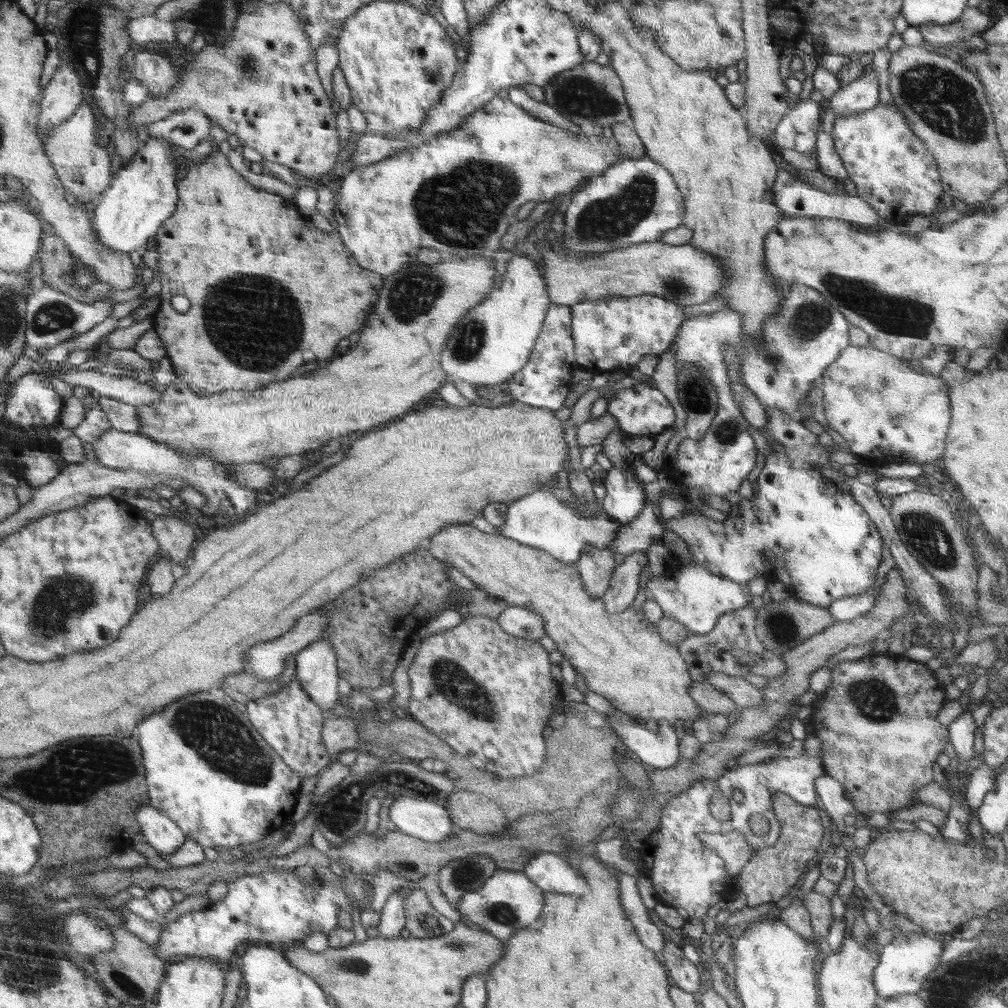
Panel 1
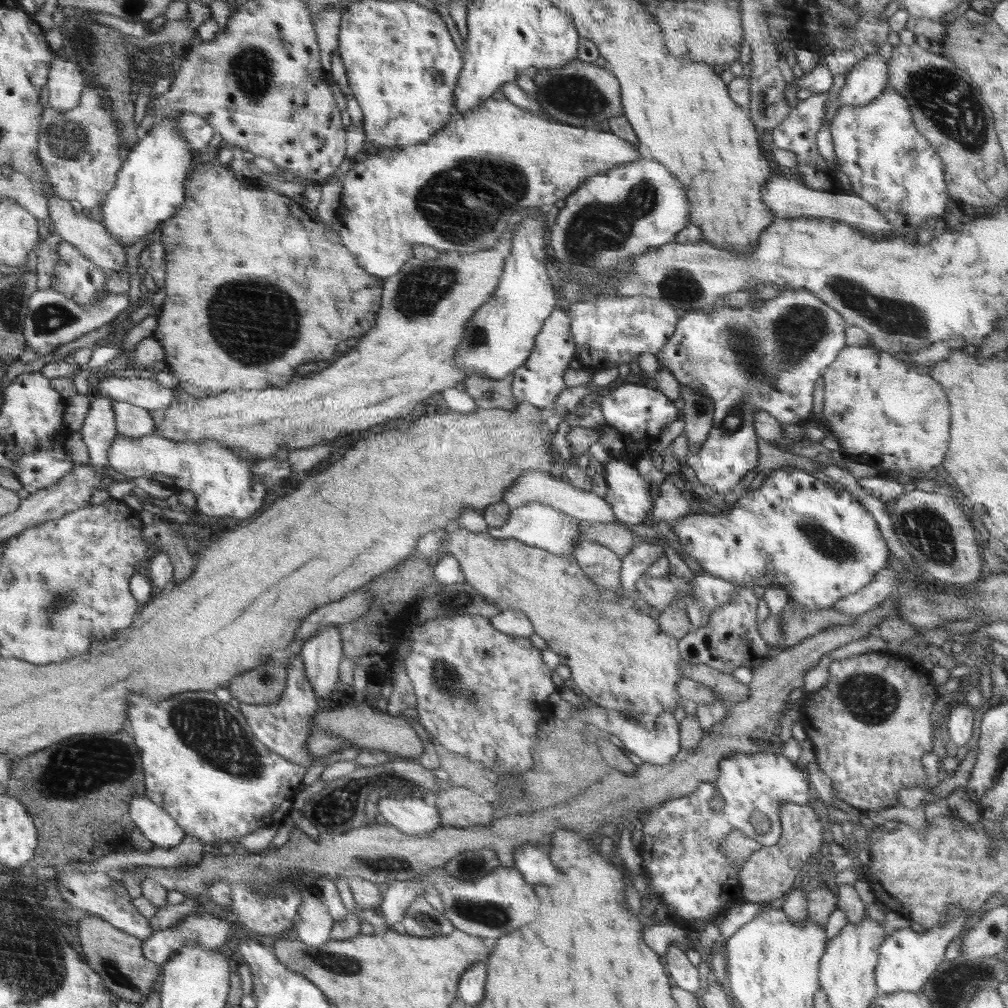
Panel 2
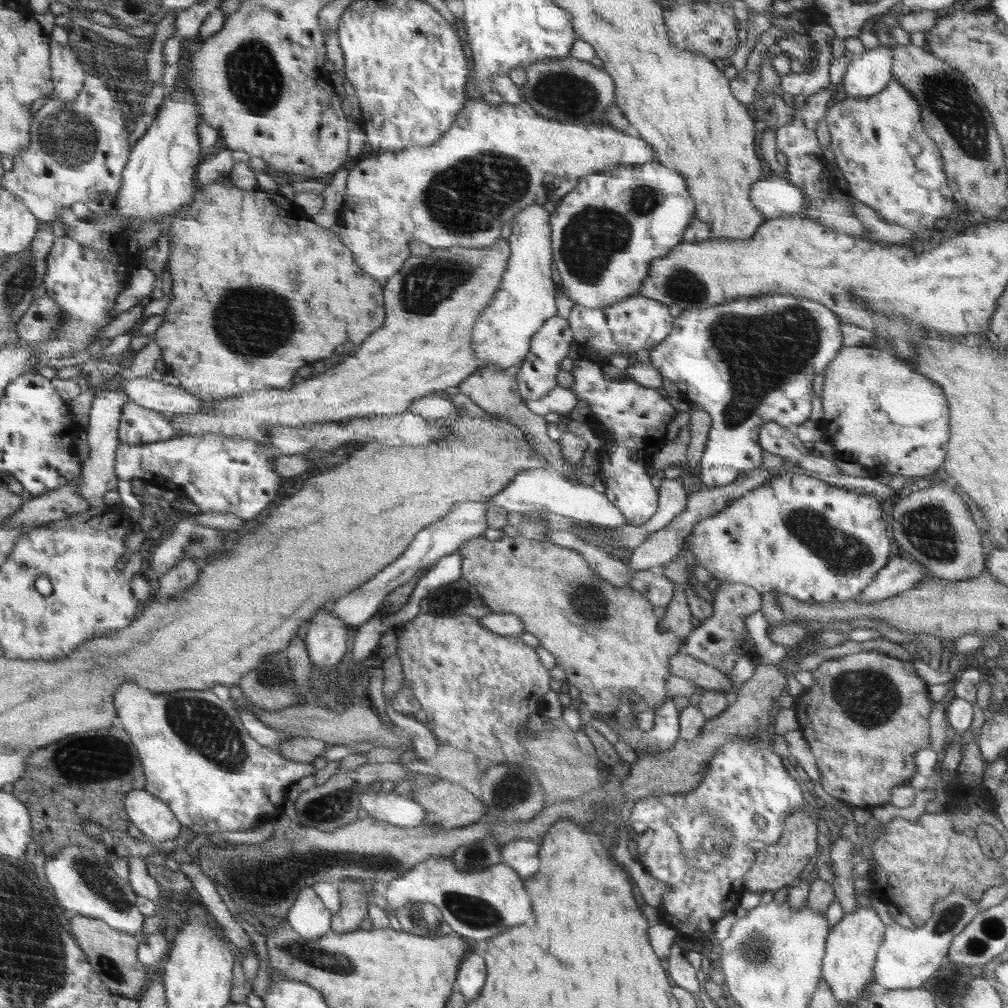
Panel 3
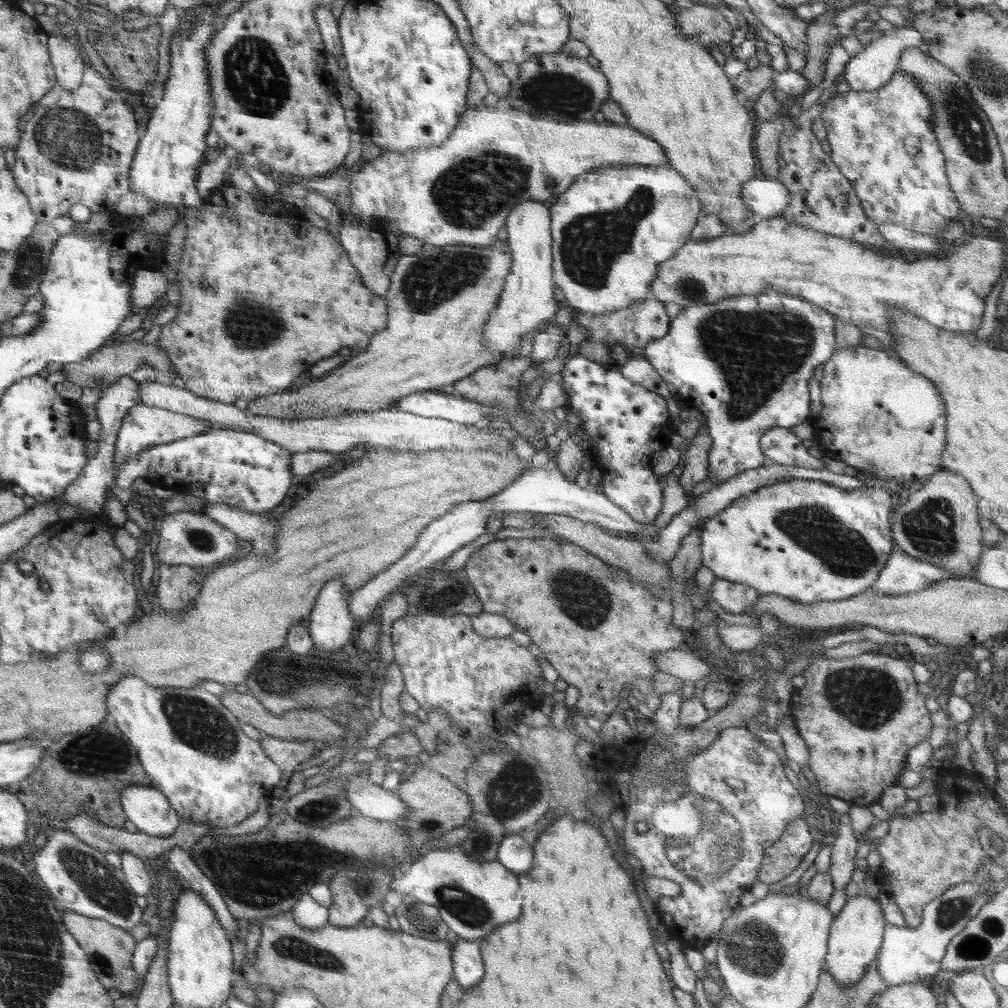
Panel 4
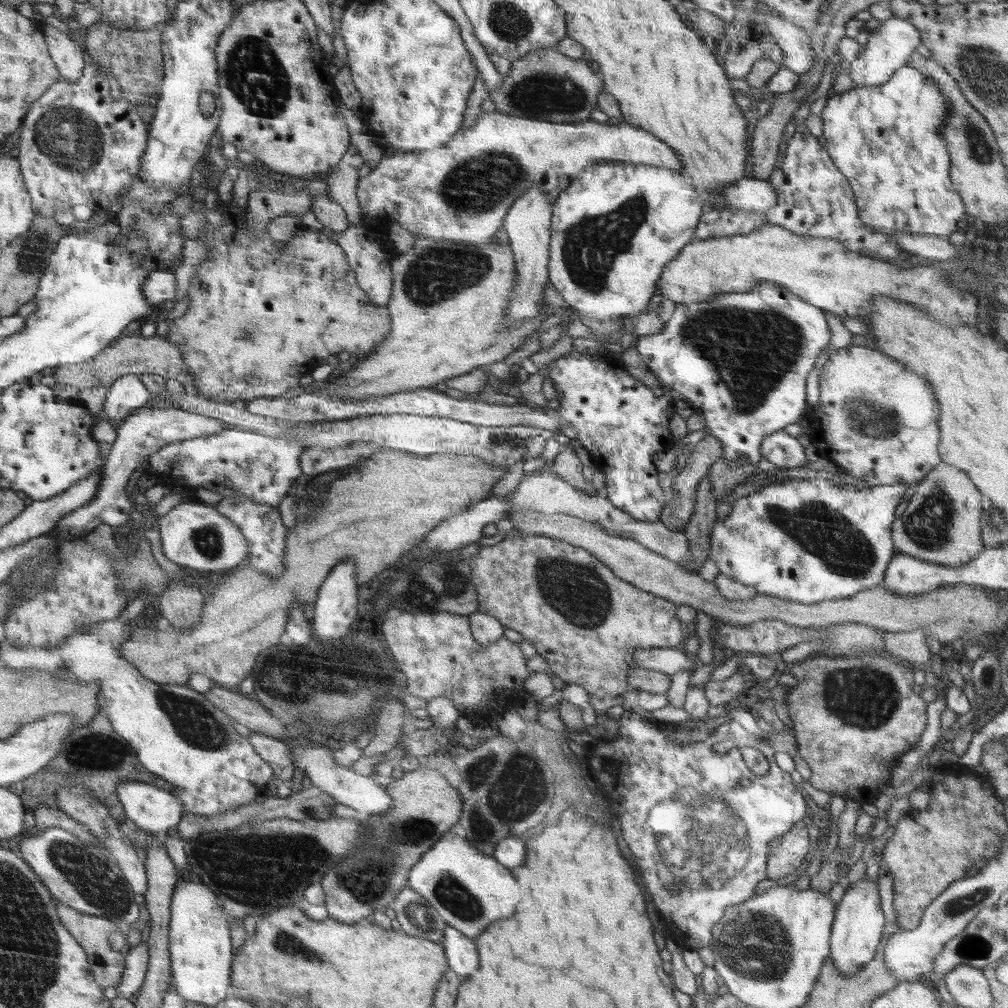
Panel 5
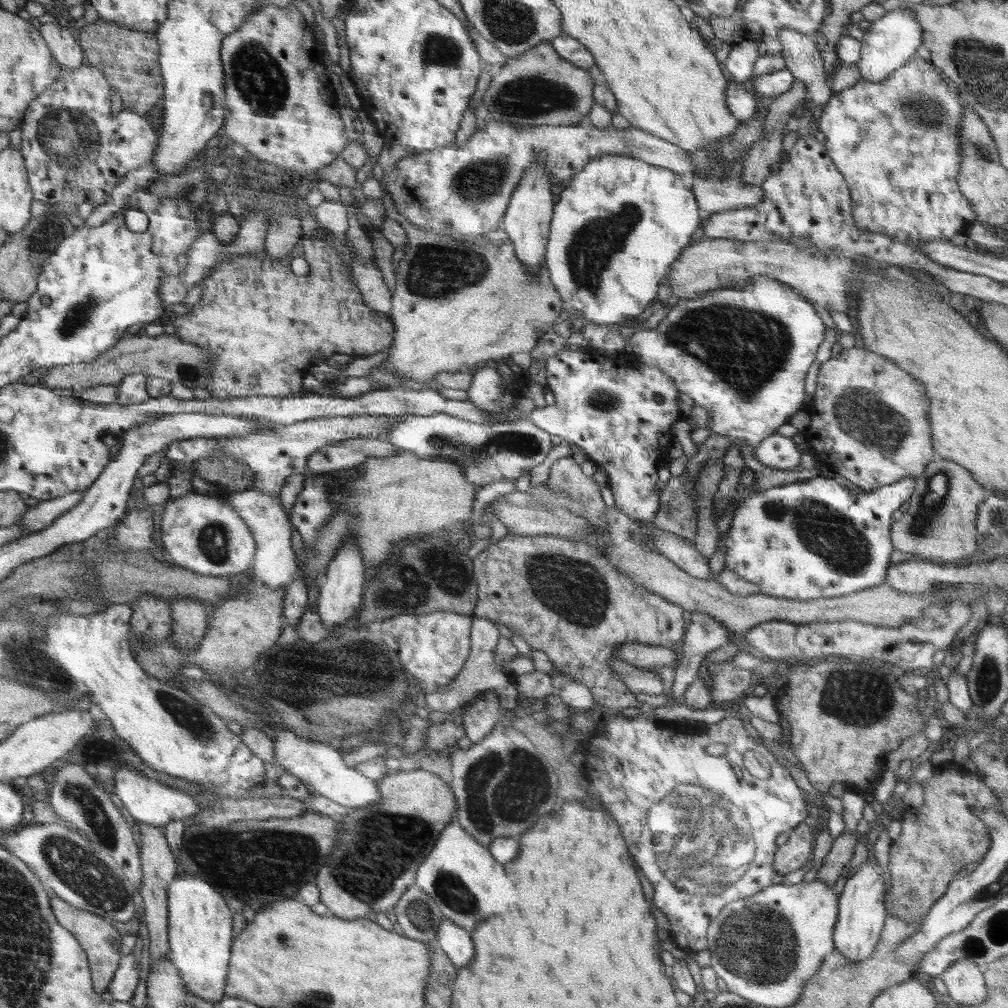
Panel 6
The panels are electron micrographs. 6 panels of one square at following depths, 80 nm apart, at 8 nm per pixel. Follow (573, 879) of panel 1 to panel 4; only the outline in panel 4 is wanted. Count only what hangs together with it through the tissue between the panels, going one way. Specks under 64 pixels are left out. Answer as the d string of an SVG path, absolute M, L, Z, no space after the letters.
M508 834L498 847L497 861L515 873L526 872L534 862L532 845L526 843L520 834Z

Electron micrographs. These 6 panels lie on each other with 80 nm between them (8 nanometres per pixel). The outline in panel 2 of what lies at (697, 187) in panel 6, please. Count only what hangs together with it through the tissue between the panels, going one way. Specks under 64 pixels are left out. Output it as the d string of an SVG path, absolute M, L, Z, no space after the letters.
M781 175L772 176L770 182L762 190L762 203L772 209L774 217L777 219L790 219L800 217L812 217L815 219L834 219L848 224L862 236L872 238L886 238L895 236L894 226L891 226L882 213L868 202L862 200L857 195L845 194L841 190L826 193L810 189L794 179Z

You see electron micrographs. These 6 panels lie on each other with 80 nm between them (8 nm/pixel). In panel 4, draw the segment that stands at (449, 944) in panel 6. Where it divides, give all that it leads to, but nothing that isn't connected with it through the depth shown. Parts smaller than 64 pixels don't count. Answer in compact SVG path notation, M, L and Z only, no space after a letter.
M451 933L455 943L452 952L454 978L460 982L462 988L470 988L478 984L484 976L484 964L478 950L478 940L469 941Z

